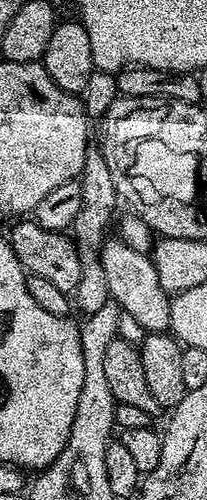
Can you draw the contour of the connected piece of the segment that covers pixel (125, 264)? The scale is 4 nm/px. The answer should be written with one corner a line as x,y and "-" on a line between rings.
118,237
107,238
101,253
104,281
108,281
111,300
117,303
125,314
136,317
136,322
144,325
147,333
169,332
171,296
156,277
153,258
143,251
132,249

